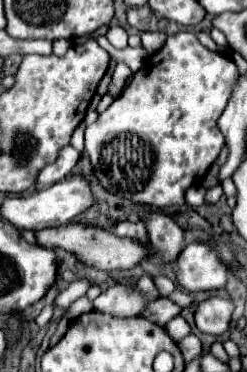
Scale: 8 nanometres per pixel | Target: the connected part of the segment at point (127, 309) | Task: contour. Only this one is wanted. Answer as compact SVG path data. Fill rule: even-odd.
M143 274L137 284L135 284L143 294L131 292L127 286L117 284L111 286L107 290L103 290L103 294L99 298L93 300L93 306L97 312L105 312L111 316L139 316L141 310L145 308L147 302L159 298L159 292L151 280L151 276ZM149 284L149 286L147 286Z

